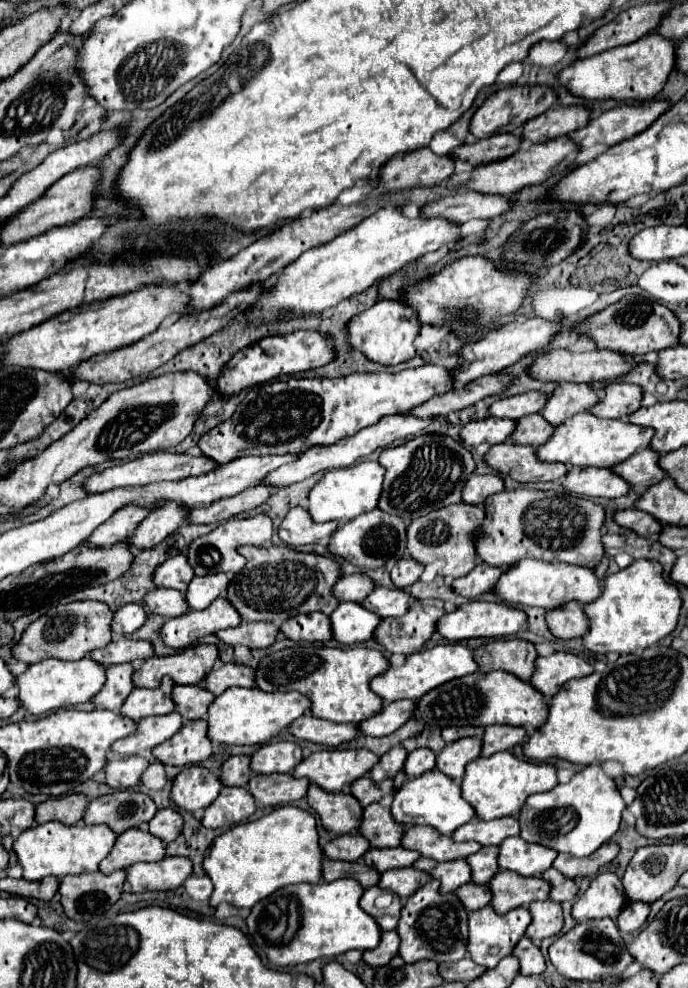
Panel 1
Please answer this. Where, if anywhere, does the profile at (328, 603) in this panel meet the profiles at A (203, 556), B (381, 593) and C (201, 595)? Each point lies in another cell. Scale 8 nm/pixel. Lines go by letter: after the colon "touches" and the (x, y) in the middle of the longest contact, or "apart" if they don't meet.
A: touches (244, 557)
B: apart
C: touches (228, 585)

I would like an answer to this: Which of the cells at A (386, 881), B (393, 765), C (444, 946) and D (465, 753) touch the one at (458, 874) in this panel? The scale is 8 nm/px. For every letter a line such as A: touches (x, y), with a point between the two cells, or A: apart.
A: touches (422, 870)
B: apart
C: touches (439, 887)
D: apart

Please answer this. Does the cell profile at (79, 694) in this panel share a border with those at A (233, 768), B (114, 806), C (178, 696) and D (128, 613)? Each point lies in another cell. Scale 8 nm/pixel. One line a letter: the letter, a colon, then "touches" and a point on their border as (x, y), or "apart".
A: apart
B: apart
C: apart
D: apart

